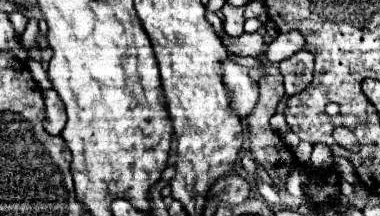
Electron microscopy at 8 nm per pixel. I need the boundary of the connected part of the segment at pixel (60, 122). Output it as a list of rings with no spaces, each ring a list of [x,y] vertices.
[[[54,88],[42,90],[44,94],[44,104],[46,104],[46,118],[44,118],[44,128],[50,134],[60,134],[64,124],[66,124],[66,112],[64,104],[60,104],[60,96],[56,96]]]

